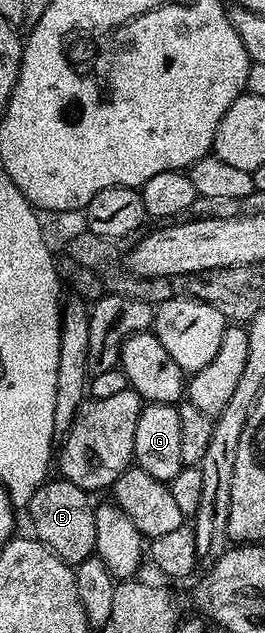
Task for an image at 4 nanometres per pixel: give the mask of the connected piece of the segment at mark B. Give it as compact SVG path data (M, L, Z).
M63 478L45 480L42 486L38 486L38 490L34 490L34 498L30 498L26 512L32 519L35 539L41 540L60 560L75 566L86 562L86 558L95 553L94 500L89 493L74 486L74 482Z

